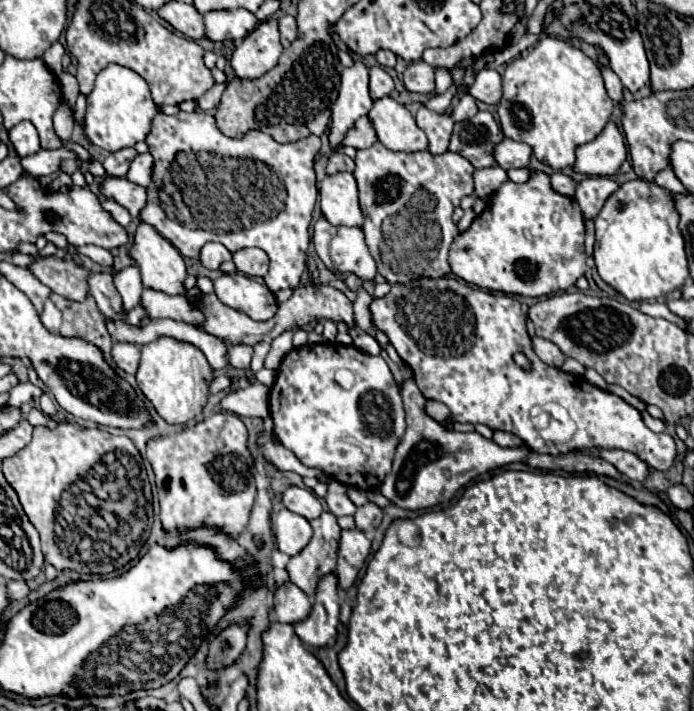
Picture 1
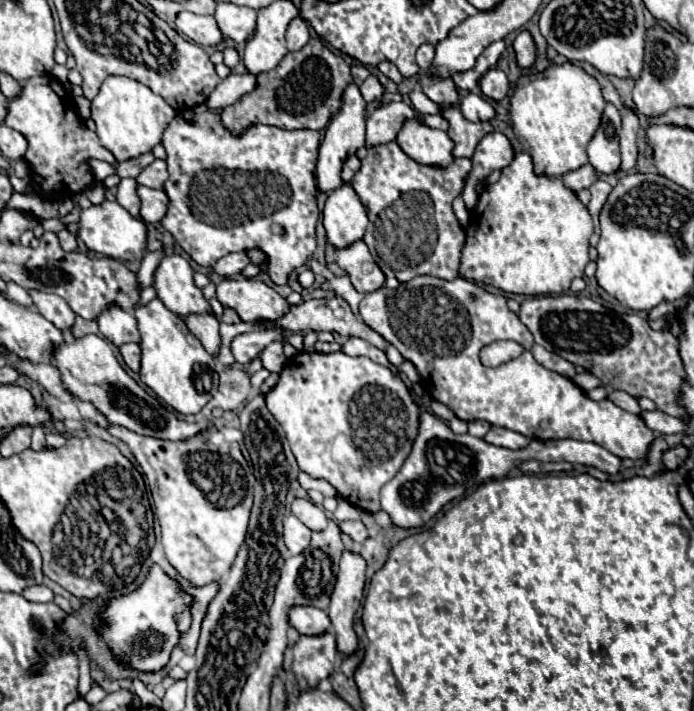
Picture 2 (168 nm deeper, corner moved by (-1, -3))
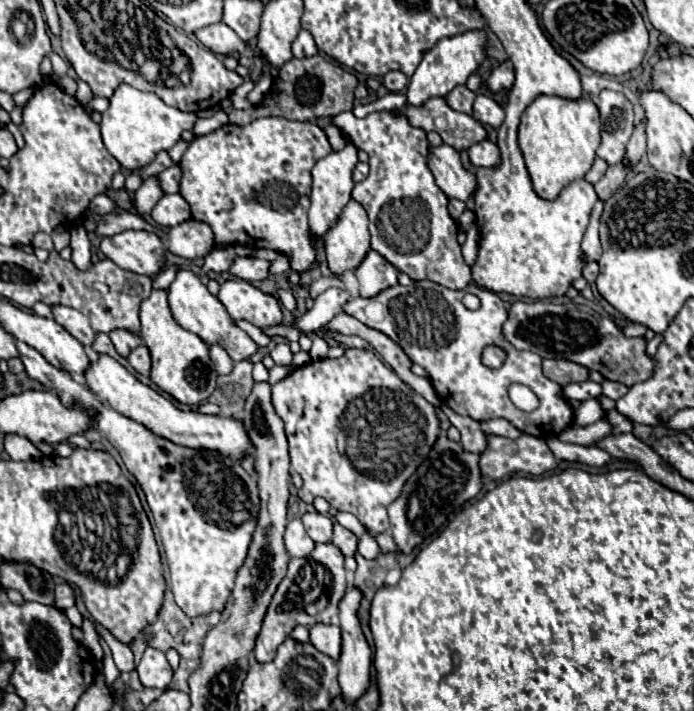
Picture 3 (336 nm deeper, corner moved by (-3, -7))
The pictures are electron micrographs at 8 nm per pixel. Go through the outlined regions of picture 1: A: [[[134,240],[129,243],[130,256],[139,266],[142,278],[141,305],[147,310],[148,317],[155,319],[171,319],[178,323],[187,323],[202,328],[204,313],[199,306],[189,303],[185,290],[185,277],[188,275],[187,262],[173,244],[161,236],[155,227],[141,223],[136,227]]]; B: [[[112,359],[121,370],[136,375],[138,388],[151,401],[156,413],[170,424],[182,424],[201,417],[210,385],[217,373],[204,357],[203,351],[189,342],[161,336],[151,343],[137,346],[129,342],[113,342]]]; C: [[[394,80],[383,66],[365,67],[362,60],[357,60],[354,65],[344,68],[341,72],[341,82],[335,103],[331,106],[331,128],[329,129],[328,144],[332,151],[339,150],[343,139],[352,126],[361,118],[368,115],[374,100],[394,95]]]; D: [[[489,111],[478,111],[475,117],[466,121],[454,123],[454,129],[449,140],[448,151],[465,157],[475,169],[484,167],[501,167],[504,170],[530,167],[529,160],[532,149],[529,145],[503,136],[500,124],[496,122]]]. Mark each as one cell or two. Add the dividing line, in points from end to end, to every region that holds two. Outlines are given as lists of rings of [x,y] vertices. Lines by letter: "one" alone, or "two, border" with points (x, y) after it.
A: two, border (144, 288), (160, 290), (166, 294), (184, 295)
B: two, border (140, 346), (139, 364), (136, 374)
C: two, border (369, 68), (368, 93), (374, 99)
D: two, border (503, 136), (493, 148), (491, 154), (497, 165)

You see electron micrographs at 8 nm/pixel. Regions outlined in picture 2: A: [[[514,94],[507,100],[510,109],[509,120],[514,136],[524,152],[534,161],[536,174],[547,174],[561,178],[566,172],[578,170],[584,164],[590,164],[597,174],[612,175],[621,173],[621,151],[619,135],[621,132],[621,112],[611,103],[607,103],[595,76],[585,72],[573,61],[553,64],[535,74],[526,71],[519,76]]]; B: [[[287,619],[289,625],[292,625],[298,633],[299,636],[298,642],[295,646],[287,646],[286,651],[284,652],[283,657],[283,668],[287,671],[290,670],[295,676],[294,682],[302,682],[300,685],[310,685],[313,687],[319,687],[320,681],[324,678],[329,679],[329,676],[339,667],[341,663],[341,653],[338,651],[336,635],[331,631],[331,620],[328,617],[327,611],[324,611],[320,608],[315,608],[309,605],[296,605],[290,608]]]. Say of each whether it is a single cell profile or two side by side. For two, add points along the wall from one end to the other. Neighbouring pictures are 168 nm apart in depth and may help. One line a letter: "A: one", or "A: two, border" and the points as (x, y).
A: two, border (607, 103), (603, 109), (600, 123), (585, 147), (589, 163)
B: two, border (330, 630), (328, 629), (317, 634), (301, 635)

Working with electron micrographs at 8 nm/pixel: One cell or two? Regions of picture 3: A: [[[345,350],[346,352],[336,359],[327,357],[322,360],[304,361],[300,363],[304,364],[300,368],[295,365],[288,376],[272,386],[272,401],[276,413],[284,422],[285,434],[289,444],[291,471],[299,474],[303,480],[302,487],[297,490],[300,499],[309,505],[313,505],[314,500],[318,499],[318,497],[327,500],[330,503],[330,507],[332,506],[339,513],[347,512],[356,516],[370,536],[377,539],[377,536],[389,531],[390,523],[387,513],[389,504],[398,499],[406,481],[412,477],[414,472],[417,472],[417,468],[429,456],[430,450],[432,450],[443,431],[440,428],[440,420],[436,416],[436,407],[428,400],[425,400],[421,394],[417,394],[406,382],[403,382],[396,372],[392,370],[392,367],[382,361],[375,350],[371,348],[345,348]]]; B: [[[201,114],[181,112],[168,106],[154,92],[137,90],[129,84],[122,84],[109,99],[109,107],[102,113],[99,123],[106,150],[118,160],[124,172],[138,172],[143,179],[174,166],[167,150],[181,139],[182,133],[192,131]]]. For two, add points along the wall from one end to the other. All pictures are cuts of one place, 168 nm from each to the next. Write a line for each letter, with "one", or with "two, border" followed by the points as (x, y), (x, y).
A: one
B: two, border (166, 150), (162, 149), (138, 172)

